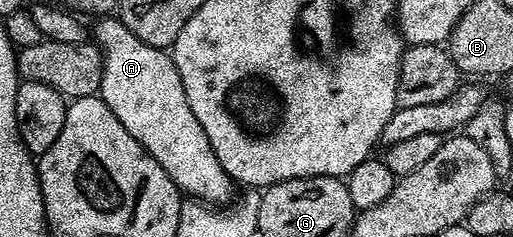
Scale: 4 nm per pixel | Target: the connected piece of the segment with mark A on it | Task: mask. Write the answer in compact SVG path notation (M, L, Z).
M103 16L96 22L99 23L95 30L93 26L93 38L103 52L99 94L113 116L117 116L129 136L165 168L169 180L173 180L184 195L208 204L230 203L233 183L225 168L221 168L221 160L217 160L213 152L205 128L201 128L197 116L193 116L189 100L185 100L185 88L170 53L137 40L118 17Z

